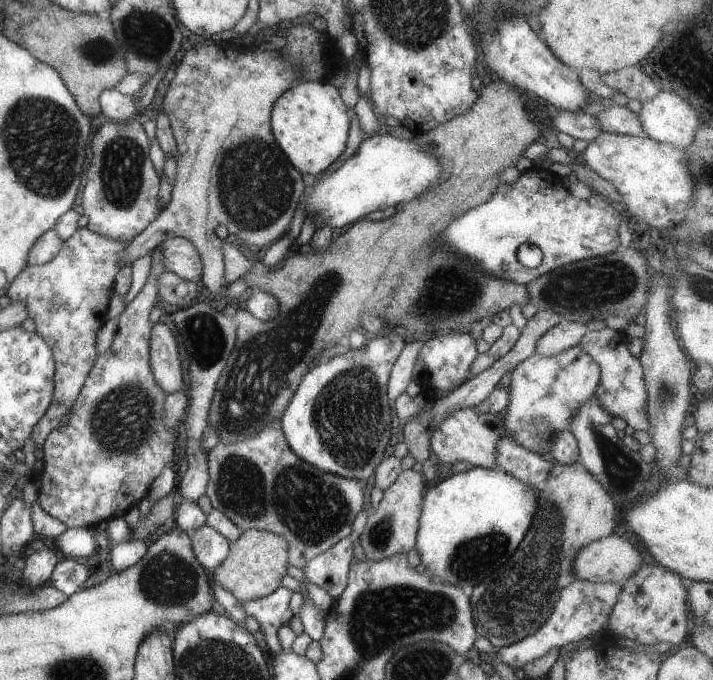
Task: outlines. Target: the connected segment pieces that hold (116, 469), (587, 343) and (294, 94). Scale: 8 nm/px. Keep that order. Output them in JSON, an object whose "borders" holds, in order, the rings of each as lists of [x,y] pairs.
{"borders":[[[[155,246],[150,257],[151,264],[149,266],[149,276],[147,276],[143,288],[141,288],[141,290],[135,294],[135,297],[125,305],[123,311],[118,316],[117,328],[111,345],[109,345],[107,350],[103,353],[96,356],[91,370],[87,373],[87,378],[83,381],[79,389],[79,394],[77,394],[77,398],[70,408],[67,422],[50,430],[42,444],[42,469],[39,473],[36,473],[37,479],[40,480],[40,488],[37,492],[35,501],[45,512],[47,512],[47,514],[49,514],[49,516],[65,524],[66,528],[80,526],[97,527],[100,524],[105,524],[106,520],[109,520],[109,518],[122,516],[130,507],[136,506],[146,496],[151,483],[159,476],[161,468],[163,468],[165,464],[173,465],[171,458],[173,458],[173,444],[175,444],[175,440],[177,440],[177,428],[175,428],[175,432],[167,432],[165,426],[163,426],[163,420],[161,420],[161,418],[163,418],[165,392],[155,384],[153,374],[151,374],[151,368],[149,368],[148,346],[152,323],[149,322],[148,315],[151,308],[155,306],[155,302],[158,301],[157,282],[159,282],[159,280],[157,280],[157,276],[165,272],[163,256],[161,256],[161,246]]],[[[603,328],[599,331],[587,331],[578,342],[581,350],[589,355],[593,362],[600,368],[600,377],[595,387],[595,396],[601,408],[610,417],[622,418],[627,426],[633,430],[647,431],[647,414],[645,414],[645,400],[647,393],[643,382],[642,366],[638,360],[629,354],[626,343],[629,337],[622,331],[614,331],[610,328]]],[[[325,80],[298,82],[273,103],[270,129],[275,142],[301,174],[319,175],[335,160],[347,142],[350,115],[339,91]]]]}

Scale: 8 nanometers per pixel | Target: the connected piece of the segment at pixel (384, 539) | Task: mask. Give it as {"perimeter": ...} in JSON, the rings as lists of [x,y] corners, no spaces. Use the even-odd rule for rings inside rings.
{"perimeter":[[[417,467],[402,470],[393,484],[383,491],[382,499],[367,516],[363,531],[358,537],[366,561],[379,562],[395,554],[407,553],[416,542],[418,520],[421,516],[421,501],[424,495],[423,475]]]}

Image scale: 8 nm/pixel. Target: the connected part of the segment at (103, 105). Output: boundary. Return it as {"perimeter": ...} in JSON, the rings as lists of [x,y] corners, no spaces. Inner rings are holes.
{"perimeter":[[[115,89],[103,90],[97,98],[99,110],[109,120],[125,122],[135,116],[139,117],[139,107],[133,96],[123,94]],[[136,114],[136,115],[135,115]]]}

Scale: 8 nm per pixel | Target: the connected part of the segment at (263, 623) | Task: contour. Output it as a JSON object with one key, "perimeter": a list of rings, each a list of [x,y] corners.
{"perimeter":[[[279,587],[267,596],[250,600],[241,601],[241,608],[247,616],[253,616],[259,624],[269,648],[273,654],[291,652],[290,649],[283,651],[277,641],[277,630],[286,624],[292,617],[289,609],[289,600],[293,591],[285,587]]]}

